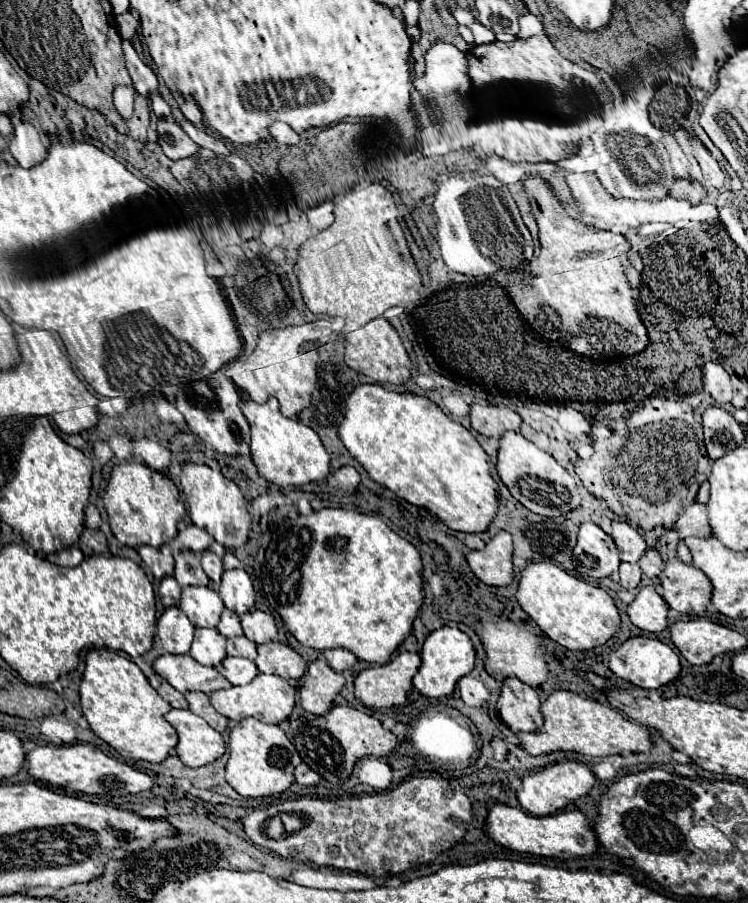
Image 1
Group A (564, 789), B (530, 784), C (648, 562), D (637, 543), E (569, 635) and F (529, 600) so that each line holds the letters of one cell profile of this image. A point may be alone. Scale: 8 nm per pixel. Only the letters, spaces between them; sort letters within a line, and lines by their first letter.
A B
C
D
E F

